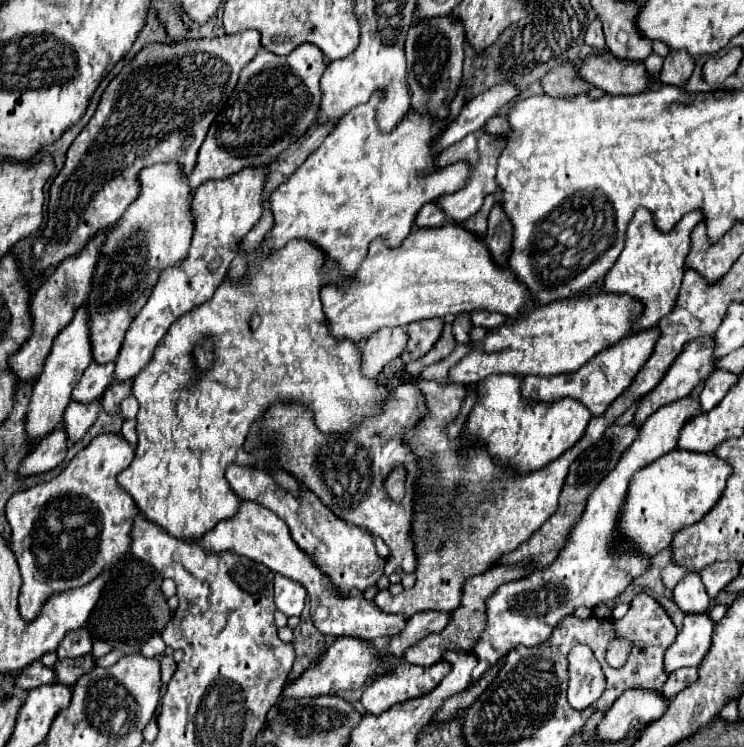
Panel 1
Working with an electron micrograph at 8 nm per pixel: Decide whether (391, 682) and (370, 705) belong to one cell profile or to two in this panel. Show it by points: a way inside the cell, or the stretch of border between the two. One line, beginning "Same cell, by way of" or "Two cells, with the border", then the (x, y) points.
Same cell, by way of (375, 691)

